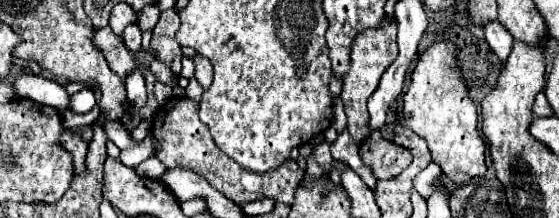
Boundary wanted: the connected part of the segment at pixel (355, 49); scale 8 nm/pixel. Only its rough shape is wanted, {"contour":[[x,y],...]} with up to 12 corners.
{"contour":[[396,17],[352,43],[340,99],[348,133],[370,139],[366,101],[398,55]]}

